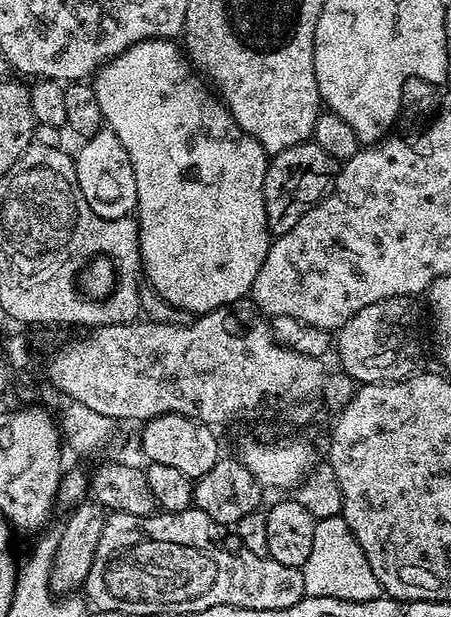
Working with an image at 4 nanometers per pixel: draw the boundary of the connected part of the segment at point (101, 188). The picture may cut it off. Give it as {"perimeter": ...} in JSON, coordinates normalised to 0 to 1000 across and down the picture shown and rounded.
{"perimeter":[[[233,204],[184,233],[191,235],[164,253],[164,267],[177,308],[195,334],[204,334],[204,340],[233,357],[264,357],[288,350],[306,335],[306,323],[302,321],[302,282],[293,276],[284,243],[266,237],[266,224],[257,224],[253,212]]]}

